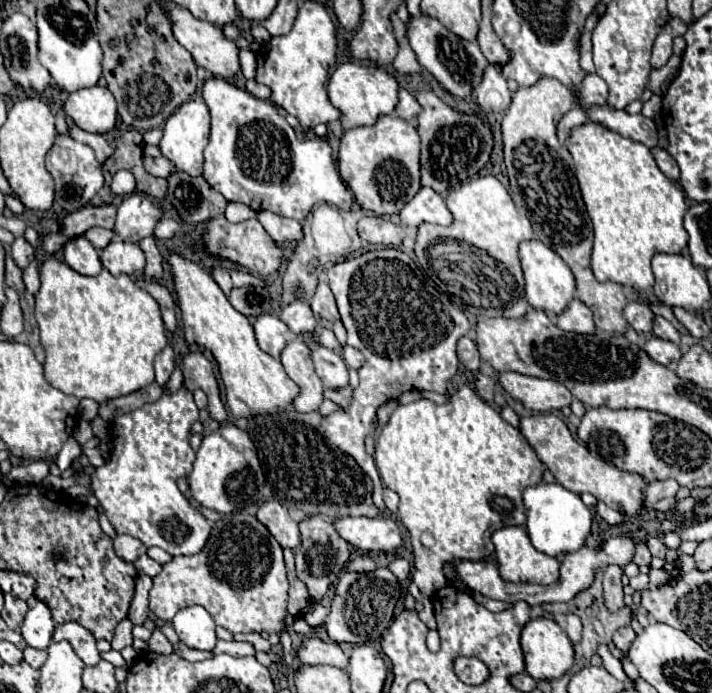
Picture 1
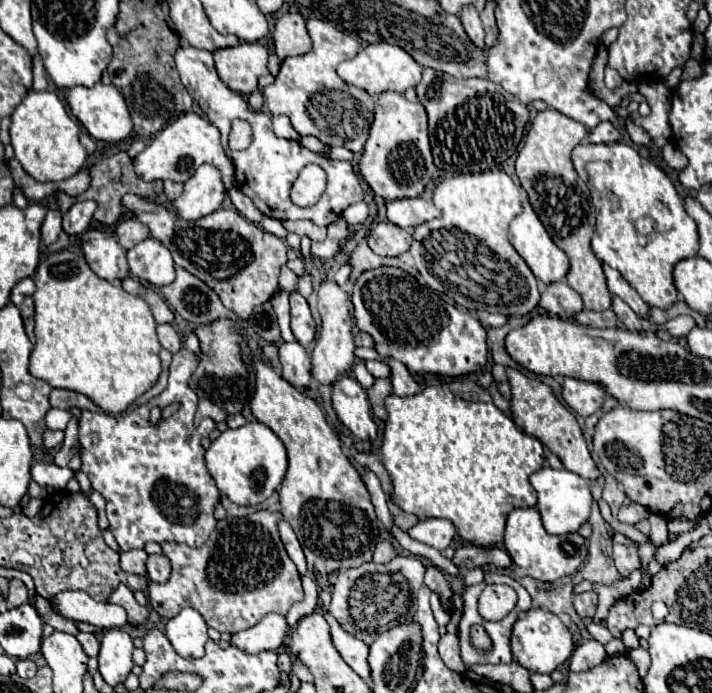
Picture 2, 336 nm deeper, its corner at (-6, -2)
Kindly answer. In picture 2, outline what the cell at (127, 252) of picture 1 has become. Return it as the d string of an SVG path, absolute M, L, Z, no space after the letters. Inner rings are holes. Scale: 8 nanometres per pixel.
M147 238L127 250L127 262L129 272L135 278L147 280L157 288L175 280L175 264L169 250L153 238Z

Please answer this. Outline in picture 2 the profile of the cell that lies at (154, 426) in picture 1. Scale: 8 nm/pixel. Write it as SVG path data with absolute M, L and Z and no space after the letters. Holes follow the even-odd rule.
M181 348L173 354L169 368L169 384L167 388L151 398L147 404L135 408L125 414L107 414L107 412L83 412L79 422L79 442L81 442L81 472L85 472L91 480L93 490L97 490L107 502L107 520L109 530L113 532L121 550L143 548L147 542L177 542L187 544L191 548L205 544L211 530L215 528L215 504L219 502L219 490L211 476L207 474L203 462L203 446L201 438L209 436L215 430L215 422L211 418L197 418L197 394L189 388L189 378L195 370L199 356ZM177 402L181 408L161 424L149 424L149 410L153 406L169 406Z

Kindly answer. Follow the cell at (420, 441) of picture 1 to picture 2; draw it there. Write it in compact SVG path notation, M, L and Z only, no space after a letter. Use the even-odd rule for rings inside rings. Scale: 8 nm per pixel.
M437 384L409 398L391 394L385 400L385 410L387 422L380 447L381 462L393 482L393 500L403 512L415 514L417 518L447 518L455 524L463 540L481 548L493 548L503 542L507 514L515 508L537 504L529 476L545 464L543 444L519 430L493 400L469 402L455 394L449 384Z

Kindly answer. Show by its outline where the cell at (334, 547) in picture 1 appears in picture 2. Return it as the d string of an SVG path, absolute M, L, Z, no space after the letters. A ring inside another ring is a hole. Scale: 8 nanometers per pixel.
M253 358L253 368L255 368L255 394L249 406L253 416L265 426L269 426L287 448L289 466L279 490L279 502L283 506L281 514L283 514L283 520L291 524L291 528L295 530L303 546L309 572L315 576L327 576L339 568L353 568L363 562L369 562L375 550L375 544L379 540L379 520L373 512L373 504L359 476L359 470L343 454L339 436L327 422L323 408L315 400L307 398L293 384L289 384L281 374L277 374L261 358Z

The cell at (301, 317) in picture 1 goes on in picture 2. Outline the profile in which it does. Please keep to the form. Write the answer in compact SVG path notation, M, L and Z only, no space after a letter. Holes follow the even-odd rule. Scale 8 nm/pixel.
M291 292L289 300L291 300L291 330L297 338L297 342L307 348L315 340L315 320L309 312L307 300L301 294Z

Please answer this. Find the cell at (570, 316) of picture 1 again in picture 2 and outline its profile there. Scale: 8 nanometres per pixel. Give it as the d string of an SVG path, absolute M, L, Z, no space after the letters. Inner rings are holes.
M553 282L541 294L539 306L563 320L575 320L575 314L583 310L583 300L565 282Z

